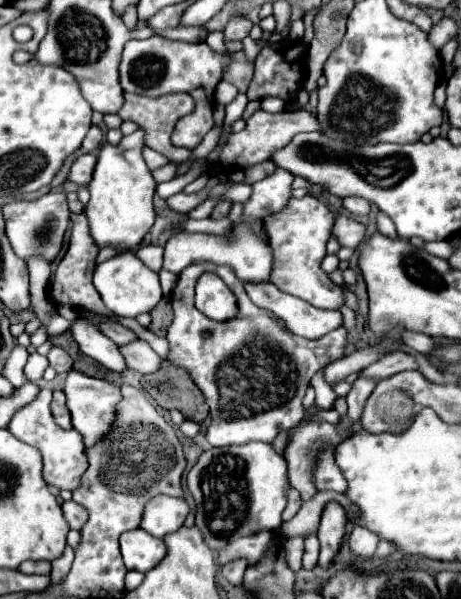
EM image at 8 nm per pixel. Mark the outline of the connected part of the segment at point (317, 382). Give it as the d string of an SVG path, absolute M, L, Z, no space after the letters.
M322 371L316 373L314 379L312 379L312 387L316 389L314 407L316 407L316 409L330 409L332 403L334 403L334 399L336 399L336 393L334 393L332 387L330 387L326 381L322 381L322 379L324 379L324 373L322 373Z

